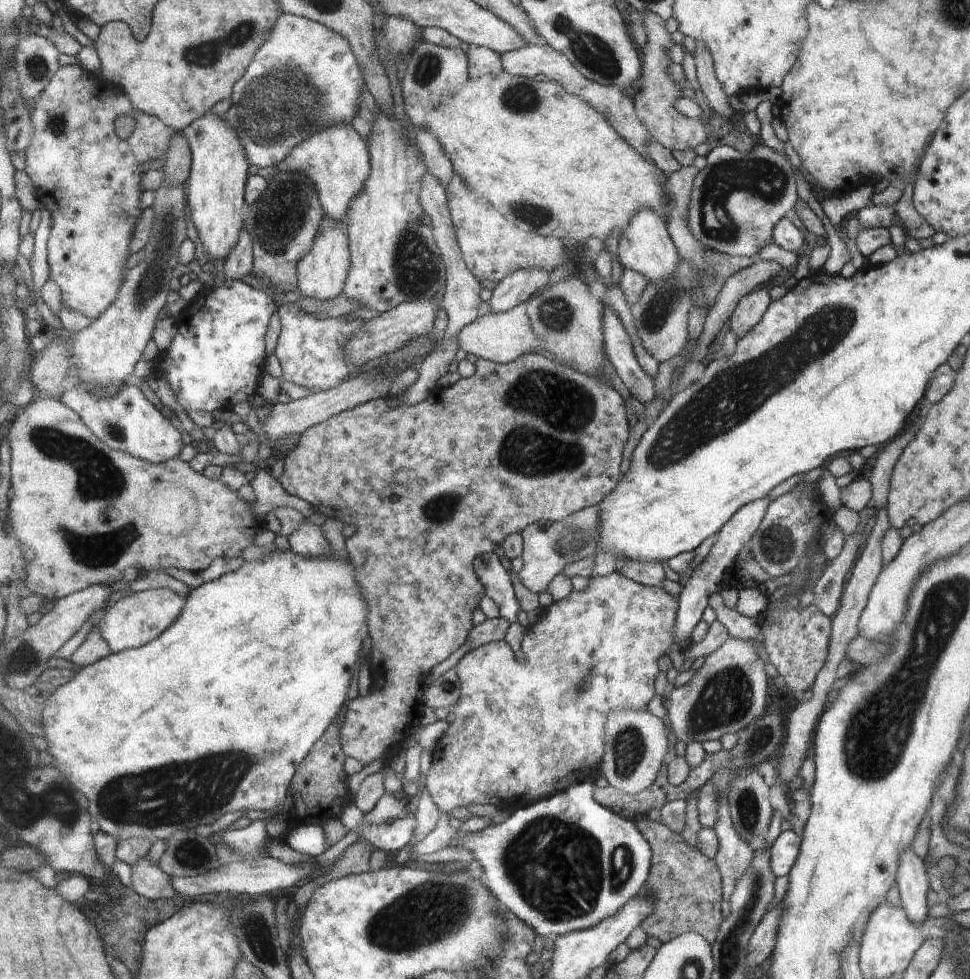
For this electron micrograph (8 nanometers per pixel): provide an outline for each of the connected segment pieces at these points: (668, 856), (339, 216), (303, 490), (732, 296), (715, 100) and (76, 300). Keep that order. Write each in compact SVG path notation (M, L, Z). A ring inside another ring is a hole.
M638 818L633 823L653 849L652 872L640 892L651 897L653 912L640 924L647 936L667 943L678 935L694 931L712 944L723 921L721 876L714 859L690 846L681 834L676 834L660 821Z
M336 121L313 132L299 142L299 145L294 146L288 158L278 168L308 176L317 189L317 197L325 209L325 214L335 221L346 221L349 206L364 189L369 178L372 159L369 157L368 142L359 132L350 123Z
M526 353L522 357L518 357L516 361L509 363L495 363L486 359L478 358L476 362L476 370L472 376L468 378L460 377L458 382L455 382L450 388L442 389L441 386L434 387L428 398L425 398L419 405L407 407L402 404L396 404L395 401L390 399L377 399L376 401L367 402L364 405L358 405L357 407L351 408L350 410L338 413L333 417L329 417L324 422L318 423L317 425L311 426L308 430L305 430L301 434L300 441L295 448L285 452L283 454L284 460L284 471L281 477L278 479L281 482L281 485L284 487L284 490L290 495L295 496L301 499L304 499L306 502L309 502L316 512L321 512L330 518L337 518L346 524L348 534L345 539L345 552L348 558L348 562L353 564L355 568L355 575L358 578L359 585L362 586L362 592L366 602L369 604L369 627L370 627L370 638L372 645L371 652L371 666L382 667L382 672L385 675L384 680L380 680L380 686L382 688L375 692L369 692L366 696L358 696L355 699L352 699L349 702L349 705L344 708L345 722L342 729L339 731L341 735L341 747L345 751L347 757L355 758L359 760L363 766L378 760L380 757L390 758L390 760L400 752L402 746L402 740L404 738L411 738L412 735L412 720L420 720L420 716L423 716L422 710L424 710L424 680L426 680L426 674L436 667L436 664L441 664L444 662L452 653L456 652L462 645L465 644L465 641L469 638L469 634L473 630L472 624L472 613L478 606L480 606L481 598L486 596L485 587L481 583L481 579L478 578L476 573L476 566L472 566L472 560L476 556L483 555L484 553L491 553L493 550L498 550L498 546L502 546L503 542L506 542L506 538L510 538L510 534L521 533L521 530L524 530L526 526L532 523L540 522L556 522L562 521L566 517L569 517L571 514L577 513L579 510L585 509L586 507L592 505L599 505L603 499L606 497L606 494L613 492L614 486L619 484L618 476L620 476L620 462L622 462L622 451L624 450L624 445L626 440L628 440L628 422L626 422L626 410L624 410L624 400L620 398L620 394L616 390L612 390L612 385L608 386L604 380L598 380L598 377L593 377L592 375L587 375L581 373L580 371L573 369L572 367L561 364L560 361L554 361L546 356L539 355L538 353Z
M757 260L753 265L735 272L718 293L717 300L707 312L703 333L695 342L696 358L702 360L712 350L714 336L722 328L722 325L731 318L735 306L744 295L749 295L761 284L776 276L782 265L776 261Z
M695 41L695 43L696 46L692 56L696 65L696 74L701 91L706 96L711 110L717 112L721 117L728 118L733 110L728 103L728 97L724 89L717 81L711 52L702 41Z
M80 63L64 65L58 74L54 75L53 81L48 85L44 94L35 102L33 121L37 128L37 133L33 140L33 146L29 150L29 162L25 171L34 179L35 185L38 187L39 200L45 204L54 220L51 236L48 241L50 278L54 279L62 287L63 304L65 306L96 320L106 312L106 309L109 309L114 304L114 301L118 300L121 288L127 279L127 274L124 273L128 273L126 264L128 264L128 258L130 258L130 244L132 244L132 238L134 238L140 214L143 212L142 193L144 191L142 191L142 174L144 172L141 166L144 162L148 162L148 160L166 158L173 138L180 132L169 124L166 124L161 118L138 110L134 106L132 99L117 84L109 82L104 76L94 75L93 72L87 71L82 67ZM120 114L129 114L135 119L135 129L132 135L124 140L116 132L116 118Z

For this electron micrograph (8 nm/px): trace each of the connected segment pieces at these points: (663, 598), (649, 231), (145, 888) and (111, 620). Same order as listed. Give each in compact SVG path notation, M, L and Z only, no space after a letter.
M614 571L604 576L595 575L589 578L588 587L584 591L573 589L570 595L562 600L554 601L543 610L536 626L528 627L522 638L520 650L524 660L518 662L510 645L502 639L470 649L455 666L461 684L461 695L454 704L454 722L435 744L431 752L432 765L426 776L425 786L434 804L442 813L452 812L454 808L464 808L470 804L486 804L494 802L504 809L514 809L531 800L538 801L552 797L556 793L569 788L578 781L584 781L599 773L601 761L604 759L606 742L606 724L611 713L621 710L639 711L648 706L654 698L654 680L658 674L658 659L666 655L666 651L674 644L674 620L677 620L678 600L670 596L662 587L649 587L626 578Z
M638 209L621 230L620 236L616 237L613 242L614 255L626 269L634 269L649 281L663 279L677 269L679 263L677 247L674 246L662 214L659 215L655 210Z
M149 856L141 858L141 861L130 865L130 867L132 887L141 896L150 900L176 896L177 890L173 885L173 876L164 872L156 861L150 860Z
M168 588L130 592L113 607L104 610L104 616L98 627L101 628L106 640L111 644L114 653L126 649L137 649L154 642L175 624L185 612L187 598L188 596L180 596L178 592Z

